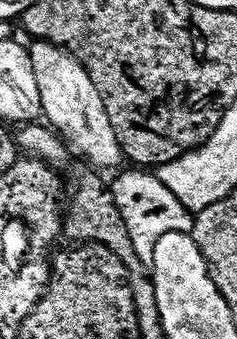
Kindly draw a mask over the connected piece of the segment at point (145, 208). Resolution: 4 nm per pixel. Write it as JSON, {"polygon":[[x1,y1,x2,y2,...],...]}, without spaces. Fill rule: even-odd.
{"polygon":[[132,169,123,172,115,181,111,181,109,188,117,203,121,217,125,219,129,239,133,242,133,249,141,259,144,268,153,265,153,253,162,236,175,233,194,232,194,214,184,207,179,199,161,183,158,174,145,169]]}

